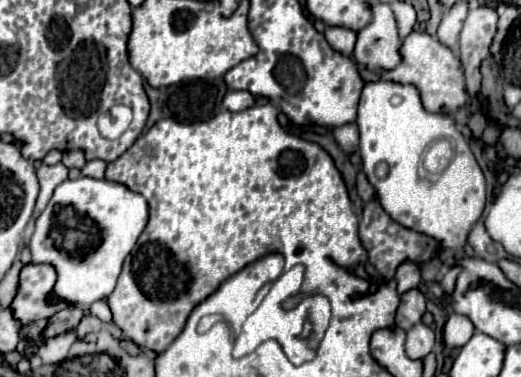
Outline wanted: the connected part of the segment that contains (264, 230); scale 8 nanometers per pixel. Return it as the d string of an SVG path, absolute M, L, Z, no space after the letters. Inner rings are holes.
M272 104L252 106L252 108L246 108L242 112L228 112L228 110L224 110L224 112L220 112L220 116L210 116L208 120L200 120L200 124L182 124L182 122L176 122L172 118L158 120L118 160L108 164L106 180L120 182L126 188L130 188L132 192L142 194L148 200L148 206L150 206L150 220L148 220L148 224L144 228L144 232L140 234L134 250L128 254L128 258L126 258L126 262L122 266L122 274L118 278L118 284L116 284L114 292L108 296L108 306L112 310L112 322L122 330L122 334L126 338L134 340L136 344L140 344L142 348L148 348L148 350L154 350L154 352L164 352L164 348L168 348L168 344L180 334L180 330L182 330L186 318L190 316L192 308L196 304L200 304L206 296L210 296L220 286L222 280L226 280L228 276L236 274L240 268L244 268L246 264L258 260L264 254L270 254L270 252L284 254L288 270L294 264L304 262L304 258L300 258L300 254L298 254L300 250L306 252L306 254L330 258L334 264L338 264L342 268L348 268L352 264L368 260L368 254L366 254L366 250L364 250L364 246L362 246L362 242L358 238L358 218L352 212L352 202L348 198L346 184L344 184L340 172L336 170L332 158L318 144L288 134L280 126L278 110Z

